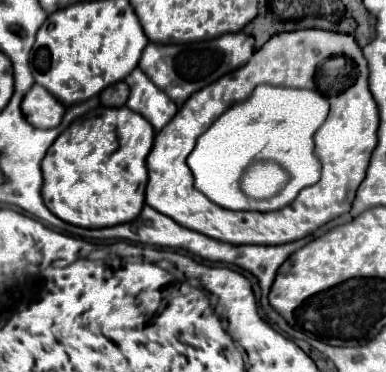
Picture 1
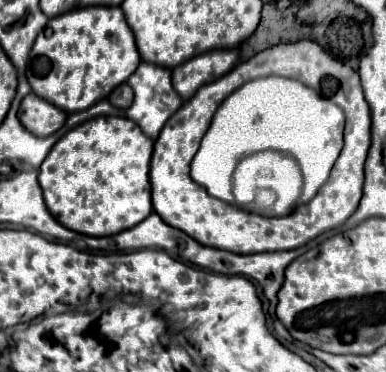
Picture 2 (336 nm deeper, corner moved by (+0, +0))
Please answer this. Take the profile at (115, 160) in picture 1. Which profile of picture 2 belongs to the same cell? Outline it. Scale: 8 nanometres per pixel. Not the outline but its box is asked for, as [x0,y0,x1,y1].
[38,117,152,237]

